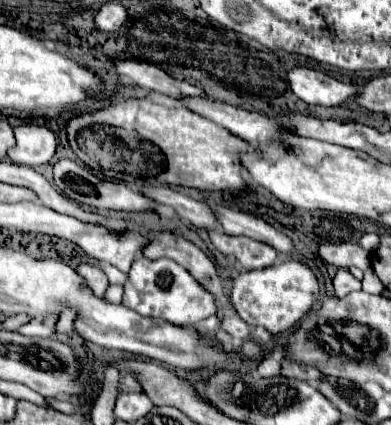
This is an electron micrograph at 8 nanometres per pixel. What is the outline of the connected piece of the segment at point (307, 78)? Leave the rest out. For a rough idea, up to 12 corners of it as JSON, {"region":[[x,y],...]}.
{"region":[[309,67],[287,73],[293,93],[311,105],[337,107],[355,95]]}

